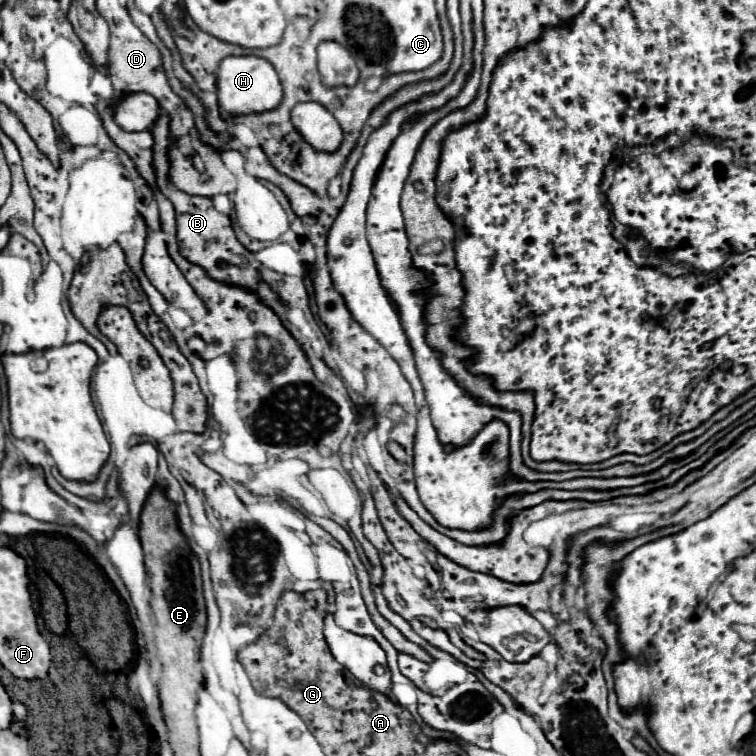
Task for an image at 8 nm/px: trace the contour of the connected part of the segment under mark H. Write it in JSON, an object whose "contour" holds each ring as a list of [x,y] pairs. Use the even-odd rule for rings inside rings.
{"contour":[[[227,56],[217,70],[217,96],[221,106],[221,116],[233,118],[245,112],[265,112],[279,106],[283,98],[283,88],[279,76],[269,60],[259,56]]]}

